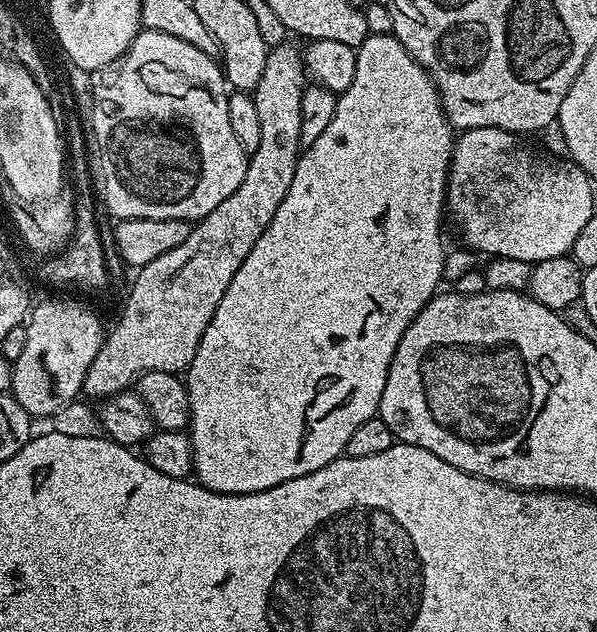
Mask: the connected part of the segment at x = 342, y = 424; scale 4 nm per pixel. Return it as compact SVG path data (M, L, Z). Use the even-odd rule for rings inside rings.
M394 34L386 36L368 35L367 41L358 48L355 57L357 58L357 70L353 70L353 82L349 82L349 90L338 93L333 119L329 121L329 126L325 126L325 131L319 135L317 142L313 142L313 146L302 149L297 166L293 170L293 182L289 182L289 194L285 194L285 198L281 198L281 206L277 206L277 214L273 214L273 222L269 222L269 226L265 226L261 238L257 238L257 242L253 242L253 250L249 250L245 262L241 262L237 274L233 274L233 282L229 282L229 290L225 290L225 298L221 298L209 326L205 326L205 334L201 334L197 354L193 354L193 362L188 366L185 373L189 406L191 407L189 435L191 438L193 476L204 488L214 492L220 492L221 494L253 494L261 490L269 490L273 486L281 486L281 482L289 482L293 478L313 474L317 470L329 466L334 460L340 459L346 453L347 443L349 437L353 435L353 430L357 430L357 426L361 426L361 422L376 419L381 394L385 390L385 382L389 378L389 366L393 362L393 354L401 342L401 334L405 334L405 330L411 325L413 318L417 318L419 311L437 295L441 288L439 283L443 280L443 216L445 220L447 174L451 170L453 129L447 121L447 116L443 113L443 104L439 100L439 92L435 89L430 74L413 59L409 54L409 50L405 50L403 43Z

